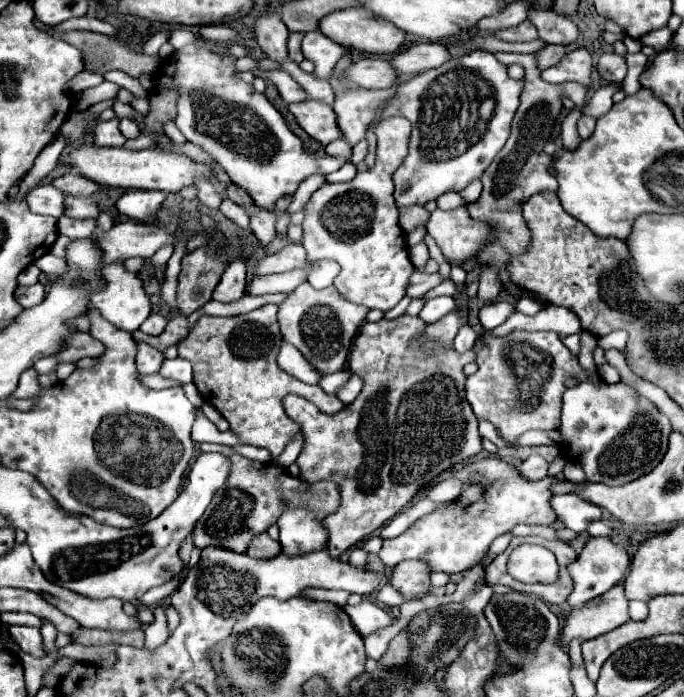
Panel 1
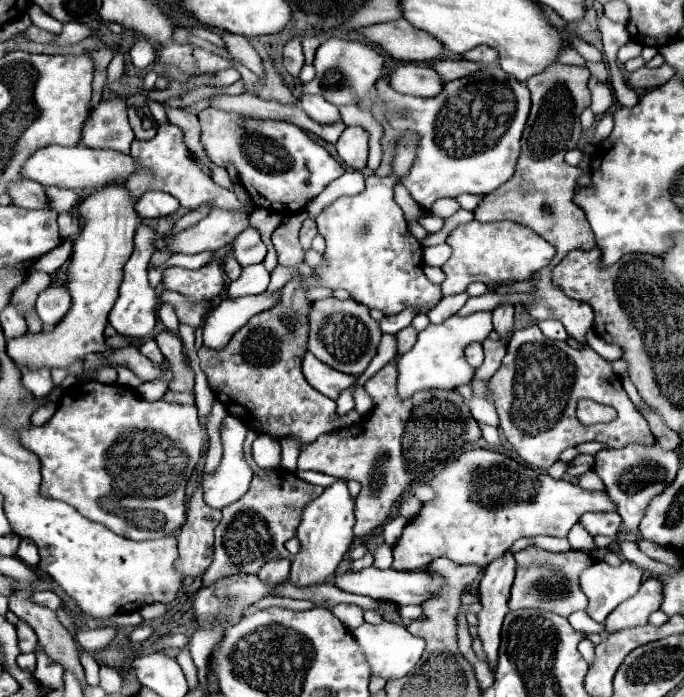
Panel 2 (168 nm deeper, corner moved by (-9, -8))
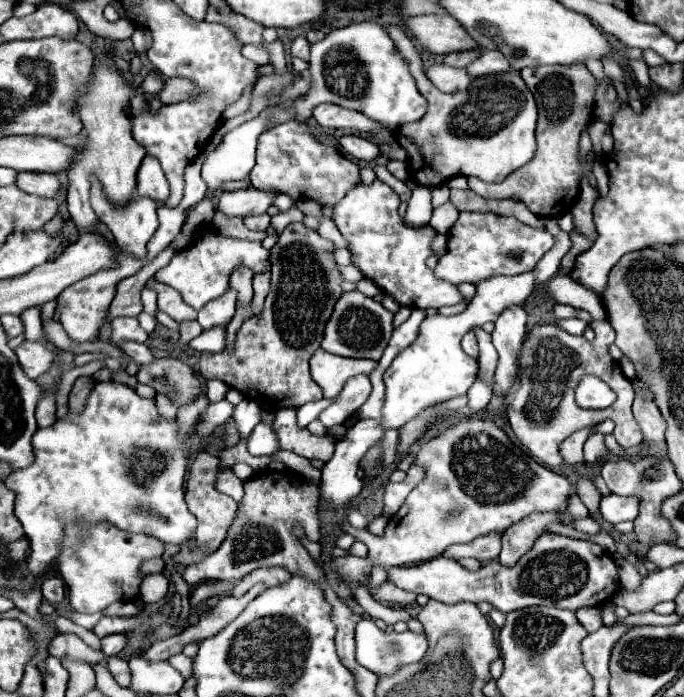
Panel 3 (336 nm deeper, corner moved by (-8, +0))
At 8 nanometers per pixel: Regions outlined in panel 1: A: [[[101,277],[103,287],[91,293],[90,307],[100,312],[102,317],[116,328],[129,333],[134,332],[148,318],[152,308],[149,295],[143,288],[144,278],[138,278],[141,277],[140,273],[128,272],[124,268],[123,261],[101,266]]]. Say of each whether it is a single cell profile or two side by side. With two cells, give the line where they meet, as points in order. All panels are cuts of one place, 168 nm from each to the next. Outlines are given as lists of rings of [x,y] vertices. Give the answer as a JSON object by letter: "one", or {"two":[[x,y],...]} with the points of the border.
{"A":"one"}

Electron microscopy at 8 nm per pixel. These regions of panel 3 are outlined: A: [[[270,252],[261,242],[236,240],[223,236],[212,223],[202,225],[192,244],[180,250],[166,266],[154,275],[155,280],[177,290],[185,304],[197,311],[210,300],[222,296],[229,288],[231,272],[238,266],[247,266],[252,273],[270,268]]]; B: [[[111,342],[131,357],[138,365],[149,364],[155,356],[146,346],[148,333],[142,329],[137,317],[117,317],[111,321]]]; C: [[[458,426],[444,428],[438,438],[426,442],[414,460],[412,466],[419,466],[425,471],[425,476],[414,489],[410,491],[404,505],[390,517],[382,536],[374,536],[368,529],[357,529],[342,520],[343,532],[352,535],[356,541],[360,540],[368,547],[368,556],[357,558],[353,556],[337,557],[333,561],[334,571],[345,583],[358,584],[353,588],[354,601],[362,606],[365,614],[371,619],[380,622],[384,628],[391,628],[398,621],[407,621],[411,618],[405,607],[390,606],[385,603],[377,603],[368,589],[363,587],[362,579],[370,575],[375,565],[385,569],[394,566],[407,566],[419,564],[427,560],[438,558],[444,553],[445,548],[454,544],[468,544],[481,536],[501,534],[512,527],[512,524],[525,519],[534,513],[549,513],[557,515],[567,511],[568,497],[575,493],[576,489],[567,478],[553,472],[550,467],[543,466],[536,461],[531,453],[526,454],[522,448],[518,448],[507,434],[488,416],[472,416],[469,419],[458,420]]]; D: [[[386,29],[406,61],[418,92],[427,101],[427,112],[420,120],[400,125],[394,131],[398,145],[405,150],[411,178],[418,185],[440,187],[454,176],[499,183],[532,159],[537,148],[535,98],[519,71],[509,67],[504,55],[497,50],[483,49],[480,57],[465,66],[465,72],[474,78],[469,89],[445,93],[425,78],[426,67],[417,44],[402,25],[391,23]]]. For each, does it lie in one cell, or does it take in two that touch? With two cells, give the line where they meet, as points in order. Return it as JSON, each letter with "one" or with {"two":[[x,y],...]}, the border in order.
{"A":"one","B":{"two":[[144,343],[127,339],[117,345]]},"C":"one","D":{"two":[[511,69],[489,72],[474,78]]}}

